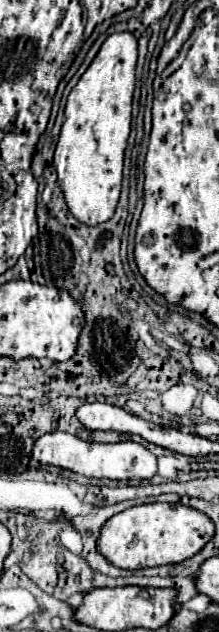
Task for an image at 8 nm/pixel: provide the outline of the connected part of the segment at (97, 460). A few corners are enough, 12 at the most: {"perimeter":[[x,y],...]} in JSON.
{"perimeter":[[47,432],[39,464],[87,478],[151,480],[157,458],[137,442],[95,444]]}

